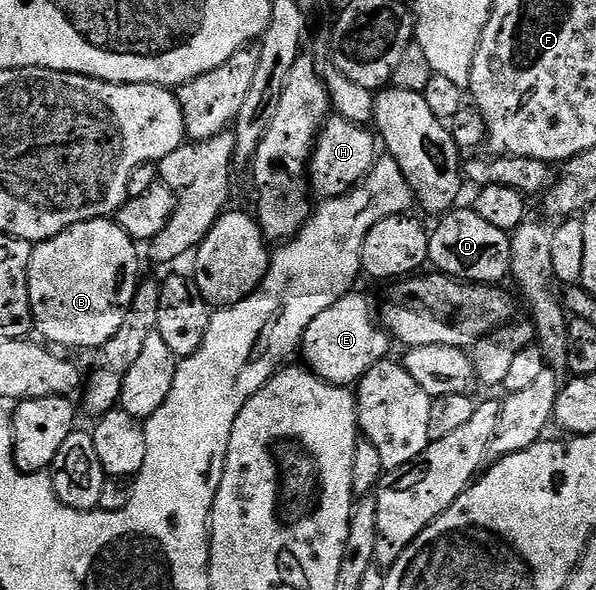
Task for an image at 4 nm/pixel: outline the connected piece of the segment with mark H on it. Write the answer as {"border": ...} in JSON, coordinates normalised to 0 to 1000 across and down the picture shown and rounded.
{"border":[[[565,195],[555,197],[540,214],[517,281],[520,324],[529,336],[576,334],[612,307],[638,264],[636,241],[621,222],[612,212],[599,212]]]}

